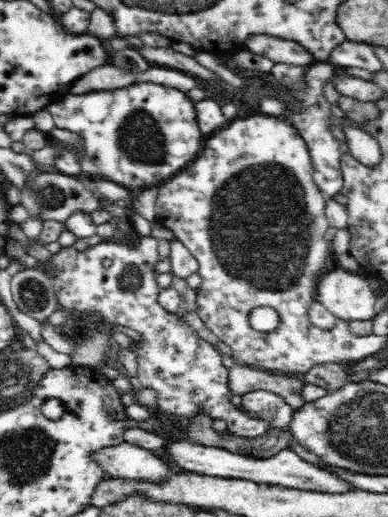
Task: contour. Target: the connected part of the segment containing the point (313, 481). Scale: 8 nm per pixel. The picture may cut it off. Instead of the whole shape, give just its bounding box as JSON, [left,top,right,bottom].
[165,439,351,492]

